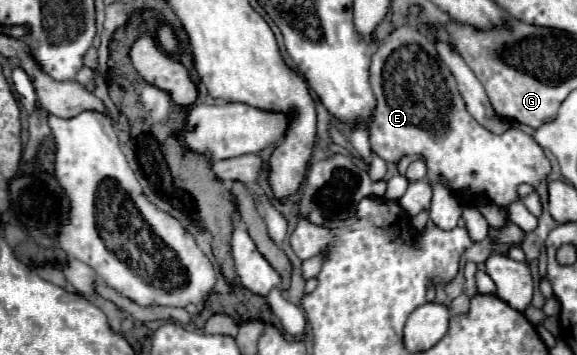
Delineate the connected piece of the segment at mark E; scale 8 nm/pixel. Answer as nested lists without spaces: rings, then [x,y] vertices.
[[[413,24],[399,26],[377,46],[371,62],[371,86],[377,98],[377,108],[369,126],[371,150],[385,162],[395,164],[411,154],[421,156],[427,166],[427,182],[443,184],[445,188],[453,190],[463,206],[475,206],[477,200],[487,198],[487,202],[499,208],[507,208],[509,204],[521,200],[517,194],[519,184],[529,182],[537,186],[551,170],[551,164],[545,158],[541,146],[529,134],[517,128],[509,128],[509,132],[503,136],[495,136],[475,122],[475,118],[465,110],[457,82],[451,70],[439,58],[435,44],[431,44],[427,36],[423,36],[423,32],[419,32],[419,28]]]

